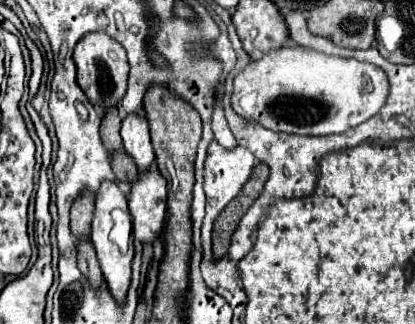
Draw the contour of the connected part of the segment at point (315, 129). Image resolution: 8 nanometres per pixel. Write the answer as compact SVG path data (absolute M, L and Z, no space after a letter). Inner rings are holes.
M283 45L275 51L265 53L259 61L251 61L241 73L235 75L231 107L245 121L255 121L265 129L295 133L295 135L333 135L345 133L351 127L371 119L385 105L389 81L385 73L371 63L361 63L355 59L345 59L337 55L319 53L299 45Z

